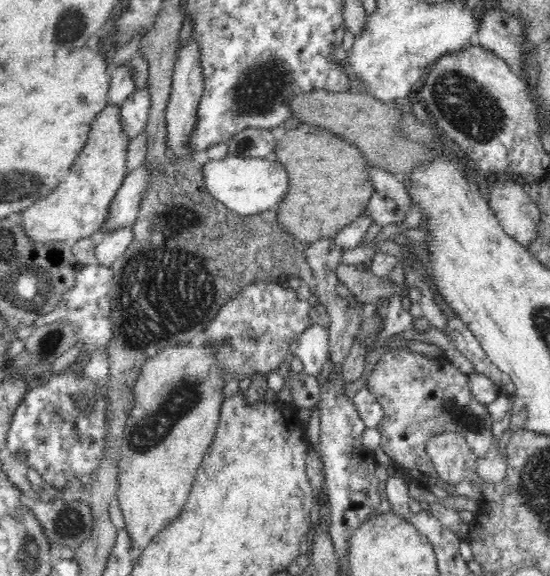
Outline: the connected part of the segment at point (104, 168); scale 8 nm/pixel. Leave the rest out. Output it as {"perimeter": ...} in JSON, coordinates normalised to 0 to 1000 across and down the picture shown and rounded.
{"perimeter":[[[196,184],[175,200],[164,214],[160,240],[145,266],[135,276],[125,300],[107,316],[95,335],[62,351],[36,370],[33,391],[47,411],[62,422],[138,420],[153,413],[178,411],[189,396],[200,365],[200,352],[213,339],[229,299],[235,236],[222,226],[216,208],[218,184]]]}

